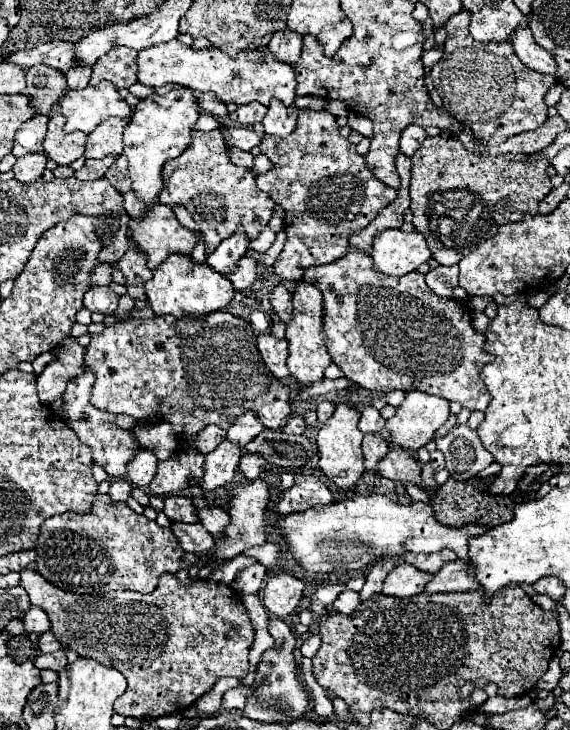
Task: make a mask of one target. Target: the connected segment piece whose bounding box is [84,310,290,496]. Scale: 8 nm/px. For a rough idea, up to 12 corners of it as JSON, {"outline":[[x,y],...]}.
{"outline":[[230,312],[92,334],[90,402],[168,422],[156,496],[202,480],[194,448],[252,410],[278,430],[290,388]]}

